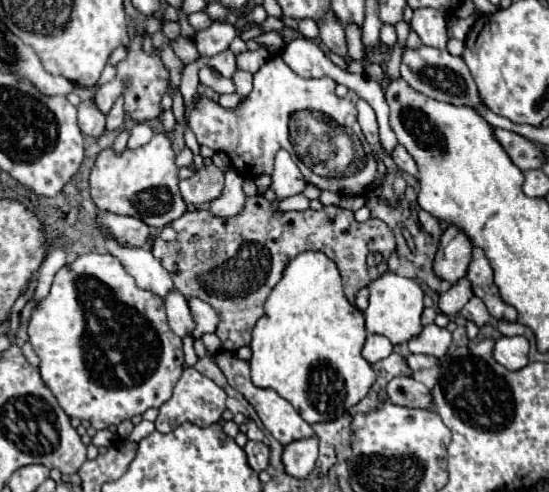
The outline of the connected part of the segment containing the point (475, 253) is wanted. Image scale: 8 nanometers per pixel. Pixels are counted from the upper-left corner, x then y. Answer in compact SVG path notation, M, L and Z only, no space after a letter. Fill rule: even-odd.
M480 248L472 250L472 262L470 262L466 276L472 282L472 292L480 300L484 300L484 304L494 320L512 320L512 322L516 320L516 310L512 306L504 304L498 294L498 288L492 280L492 268L490 268L488 258L484 256L484 250L480 250Z

